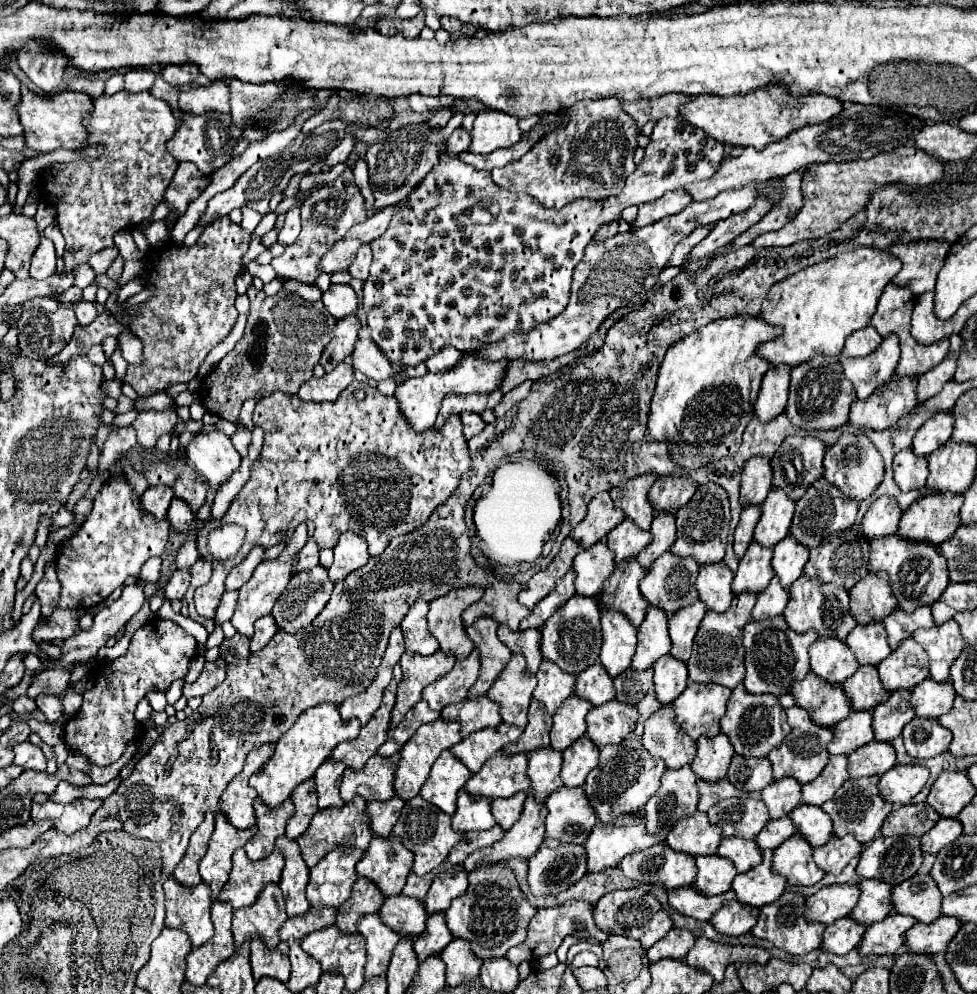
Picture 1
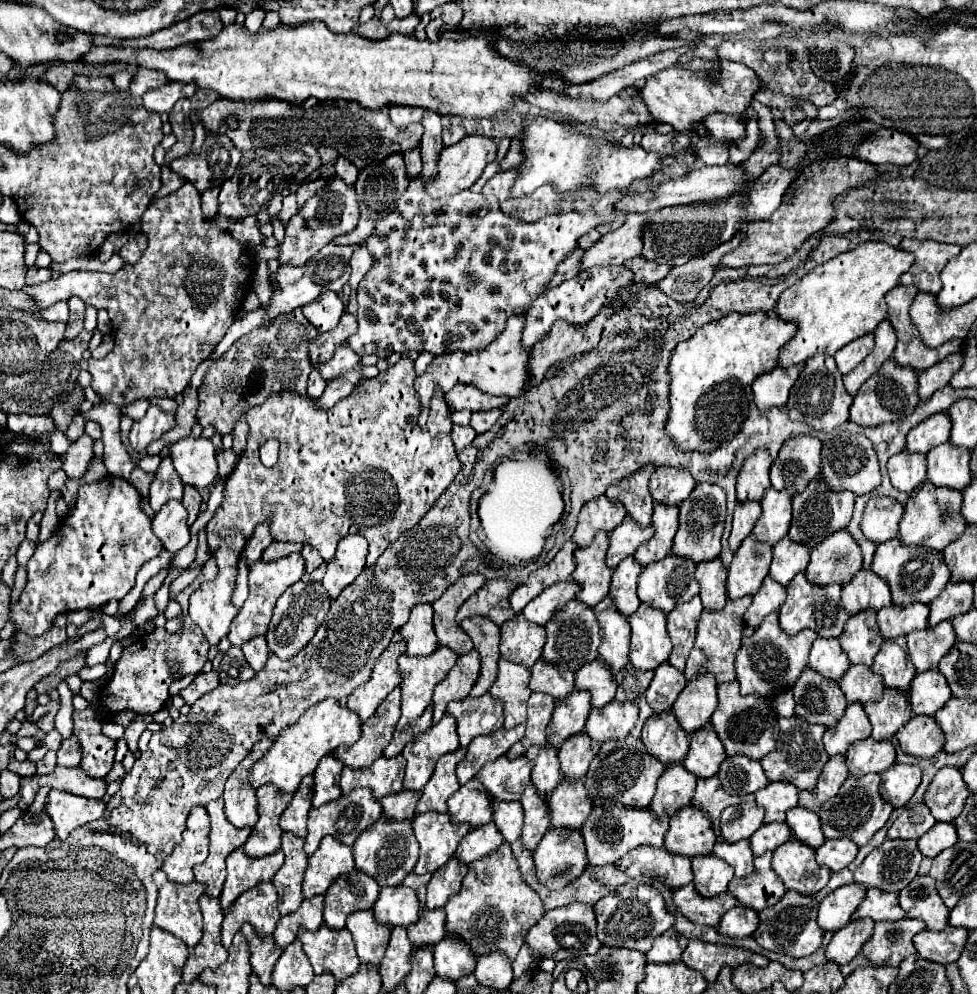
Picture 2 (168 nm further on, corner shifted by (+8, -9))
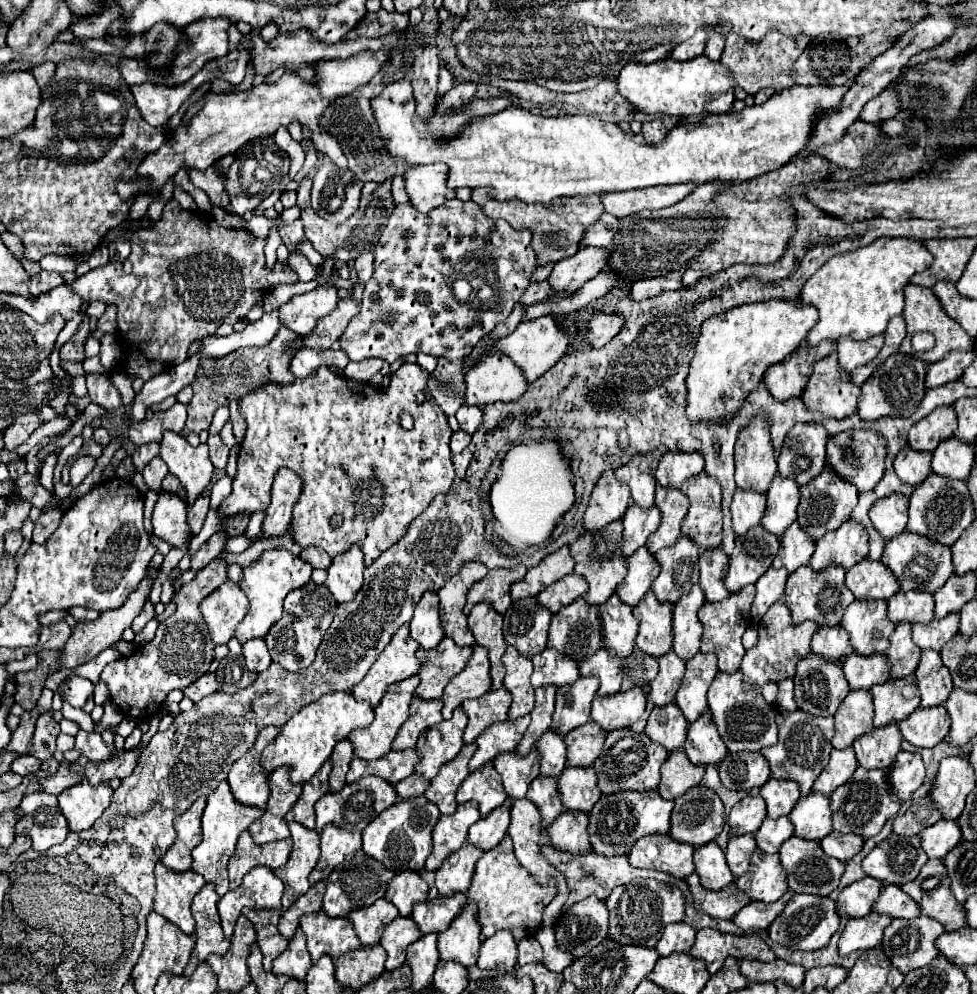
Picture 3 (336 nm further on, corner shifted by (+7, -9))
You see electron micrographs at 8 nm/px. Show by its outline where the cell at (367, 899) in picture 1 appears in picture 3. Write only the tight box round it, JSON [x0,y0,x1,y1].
[324,851,394,917]

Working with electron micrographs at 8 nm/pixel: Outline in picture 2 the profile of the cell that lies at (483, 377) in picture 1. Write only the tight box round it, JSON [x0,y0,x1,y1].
[417,315,529,427]

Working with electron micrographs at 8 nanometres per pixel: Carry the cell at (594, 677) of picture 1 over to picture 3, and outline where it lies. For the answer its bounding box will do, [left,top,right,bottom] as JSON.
[580,649,622,695]

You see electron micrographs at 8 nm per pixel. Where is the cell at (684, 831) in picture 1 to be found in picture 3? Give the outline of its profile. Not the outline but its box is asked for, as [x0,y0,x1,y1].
[668,787,724,849]

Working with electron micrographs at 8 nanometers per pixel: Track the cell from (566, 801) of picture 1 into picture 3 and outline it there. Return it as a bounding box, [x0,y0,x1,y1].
[558,767,602,813]

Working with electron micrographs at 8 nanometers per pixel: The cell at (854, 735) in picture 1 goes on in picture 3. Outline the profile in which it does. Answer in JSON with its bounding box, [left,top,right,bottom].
[834,691,874,749]

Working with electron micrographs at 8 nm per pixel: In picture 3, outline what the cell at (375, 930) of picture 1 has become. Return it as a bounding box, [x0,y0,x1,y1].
[348,899,398,947]

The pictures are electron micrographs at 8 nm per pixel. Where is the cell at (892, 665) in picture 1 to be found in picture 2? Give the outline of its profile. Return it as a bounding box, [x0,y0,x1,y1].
[871,637,917,691]

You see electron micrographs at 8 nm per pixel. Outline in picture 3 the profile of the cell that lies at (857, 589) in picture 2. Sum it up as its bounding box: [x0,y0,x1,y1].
[846,559,898,599]

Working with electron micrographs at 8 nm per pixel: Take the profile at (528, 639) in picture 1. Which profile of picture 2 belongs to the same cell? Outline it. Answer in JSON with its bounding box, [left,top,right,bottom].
[501,613,545,665]

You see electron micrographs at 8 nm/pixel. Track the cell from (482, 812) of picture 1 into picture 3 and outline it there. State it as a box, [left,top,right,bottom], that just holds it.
[456,763,506,817]

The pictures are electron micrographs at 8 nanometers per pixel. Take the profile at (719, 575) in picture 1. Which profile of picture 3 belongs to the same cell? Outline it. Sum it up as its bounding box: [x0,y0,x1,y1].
[700,549,730,601]

